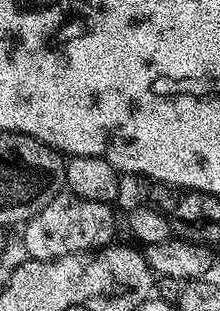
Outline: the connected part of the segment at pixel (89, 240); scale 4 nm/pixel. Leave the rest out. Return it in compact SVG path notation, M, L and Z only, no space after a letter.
M62 192L58 196L54 196L54 200L50 200L50 204L46 204L46 208L42 208L42 212L35 214L29 222L23 223L25 255L28 258L37 258L45 262L51 258L83 254L109 245L113 241L112 233L116 230L116 218L112 215L112 210L113 207L107 202L82 200L82 196L71 192Z

